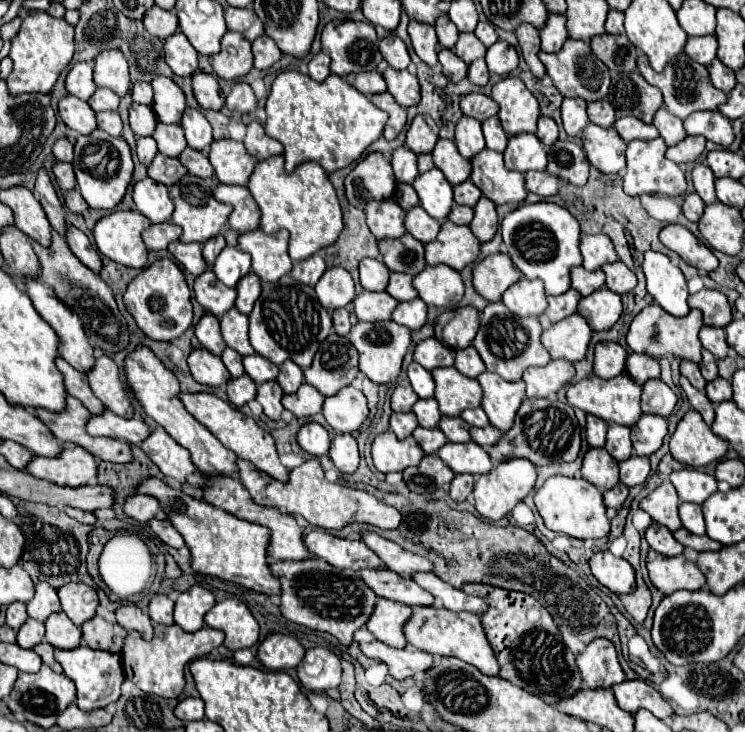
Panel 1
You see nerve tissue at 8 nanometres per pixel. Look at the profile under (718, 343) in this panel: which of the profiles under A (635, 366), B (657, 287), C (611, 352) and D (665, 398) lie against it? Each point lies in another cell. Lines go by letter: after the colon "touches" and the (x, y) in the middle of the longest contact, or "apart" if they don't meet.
A: apart
B: apart
C: apart
D: apart

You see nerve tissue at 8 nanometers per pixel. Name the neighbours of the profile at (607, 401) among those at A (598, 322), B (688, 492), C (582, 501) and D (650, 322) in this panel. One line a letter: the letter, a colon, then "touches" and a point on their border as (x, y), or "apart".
A: apart
B: apart
C: apart
D: apart

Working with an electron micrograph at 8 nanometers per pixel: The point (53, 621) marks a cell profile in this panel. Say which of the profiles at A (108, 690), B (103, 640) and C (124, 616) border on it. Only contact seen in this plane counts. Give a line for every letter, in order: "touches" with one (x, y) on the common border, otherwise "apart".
A: touches (69, 648)
B: touches (81, 633)
C: apart

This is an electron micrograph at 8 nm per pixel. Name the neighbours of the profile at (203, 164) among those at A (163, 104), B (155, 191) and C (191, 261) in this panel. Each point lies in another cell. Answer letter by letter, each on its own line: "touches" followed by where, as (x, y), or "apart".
A: apart
B: apart
C: apart

